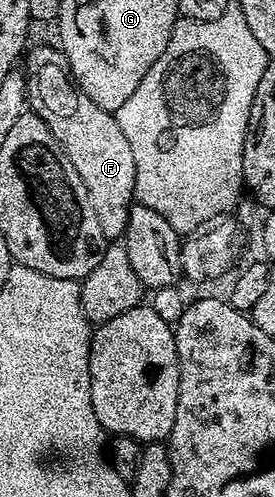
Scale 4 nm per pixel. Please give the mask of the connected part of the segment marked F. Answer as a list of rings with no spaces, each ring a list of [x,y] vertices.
[[[28,48],[25,53],[25,76],[27,78],[27,104],[30,112],[36,113],[49,127],[53,139],[65,151],[69,163],[81,175],[89,204],[101,231],[108,239],[119,239],[127,232],[129,211],[135,196],[135,164],[129,139],[121,131],[118,116],[112,110],[97,107],[89,95],[85,95],[75,84],[67,56],[58,48]]]

